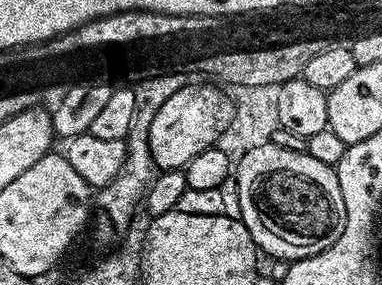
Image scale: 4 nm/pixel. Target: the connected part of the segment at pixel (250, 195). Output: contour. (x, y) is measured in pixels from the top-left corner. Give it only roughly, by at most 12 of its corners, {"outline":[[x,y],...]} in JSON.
{"outline":[[270,142],[238,160],[263,254],[321,255],[348,220],[333,168]]}

